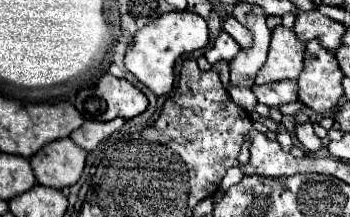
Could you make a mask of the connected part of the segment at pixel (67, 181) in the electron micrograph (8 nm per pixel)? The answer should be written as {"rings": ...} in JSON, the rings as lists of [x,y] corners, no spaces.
{"rings":[[[63,138],[45,144],[31,158],[31,168],[39,184],[61,190],[73,186],[81,178],[85,158],[87,152],[83,148],[79,148],[71,138]]]}

